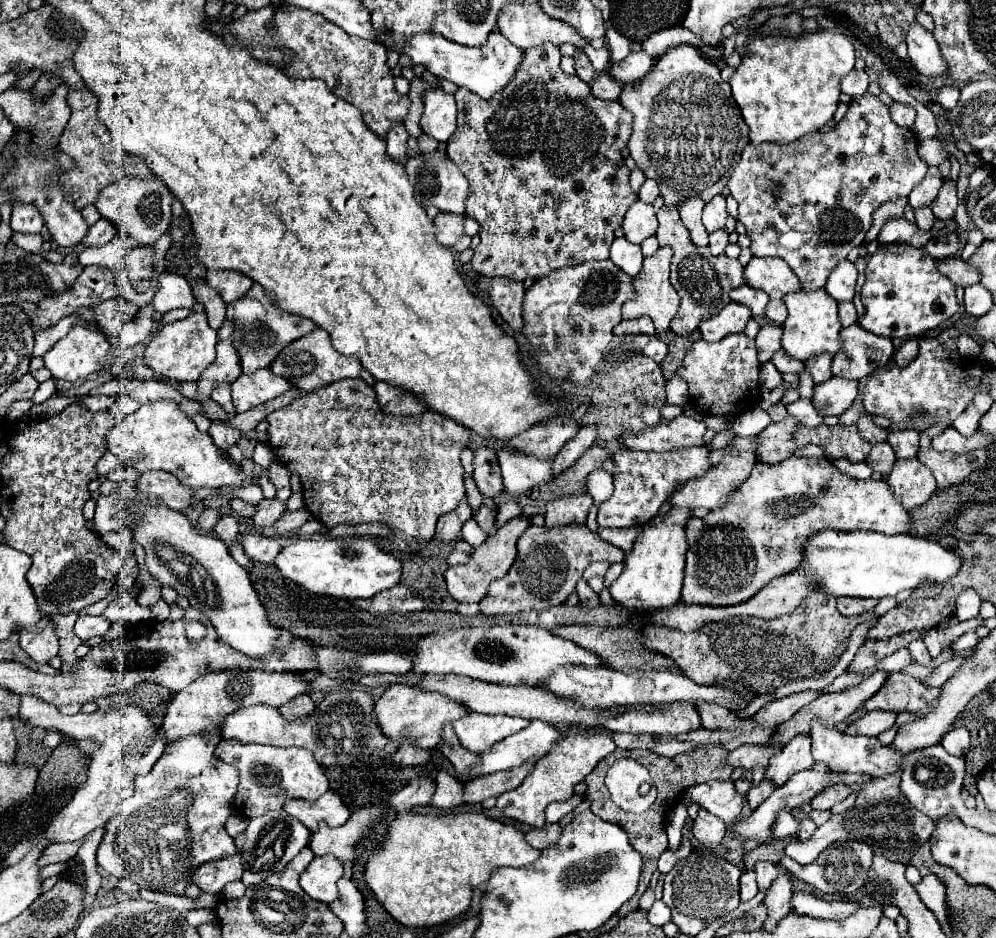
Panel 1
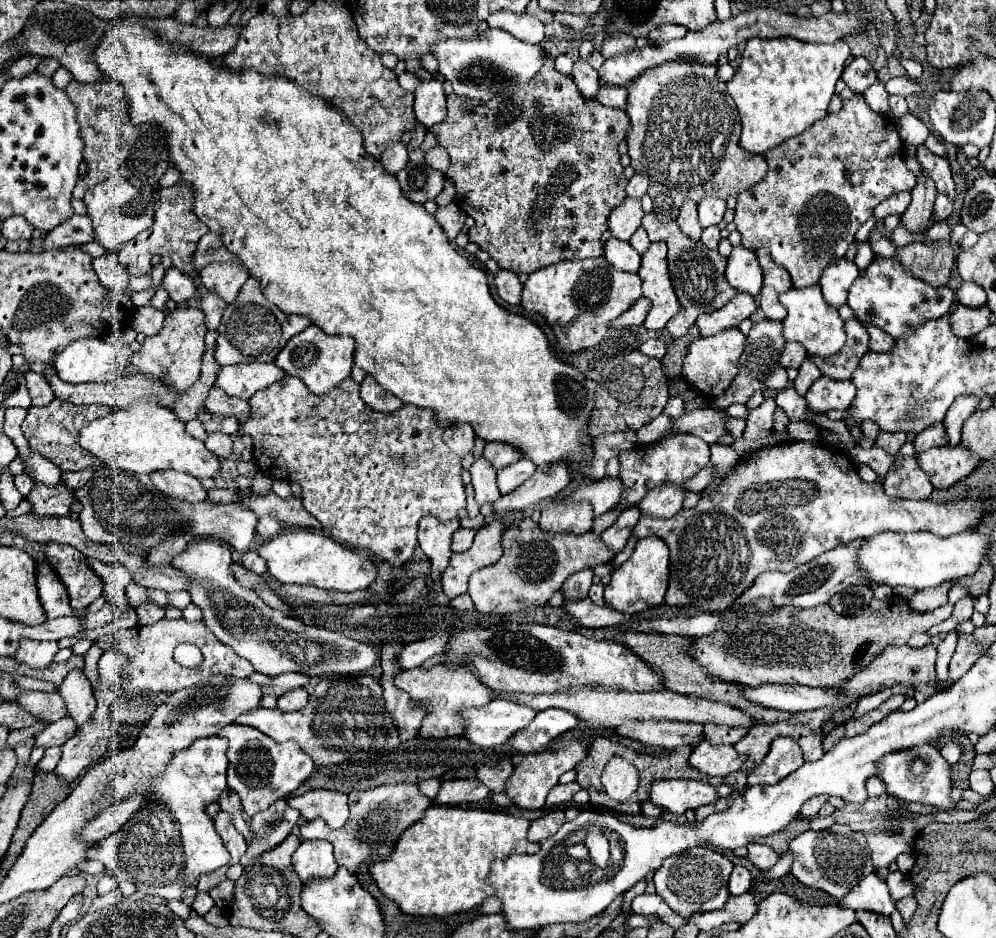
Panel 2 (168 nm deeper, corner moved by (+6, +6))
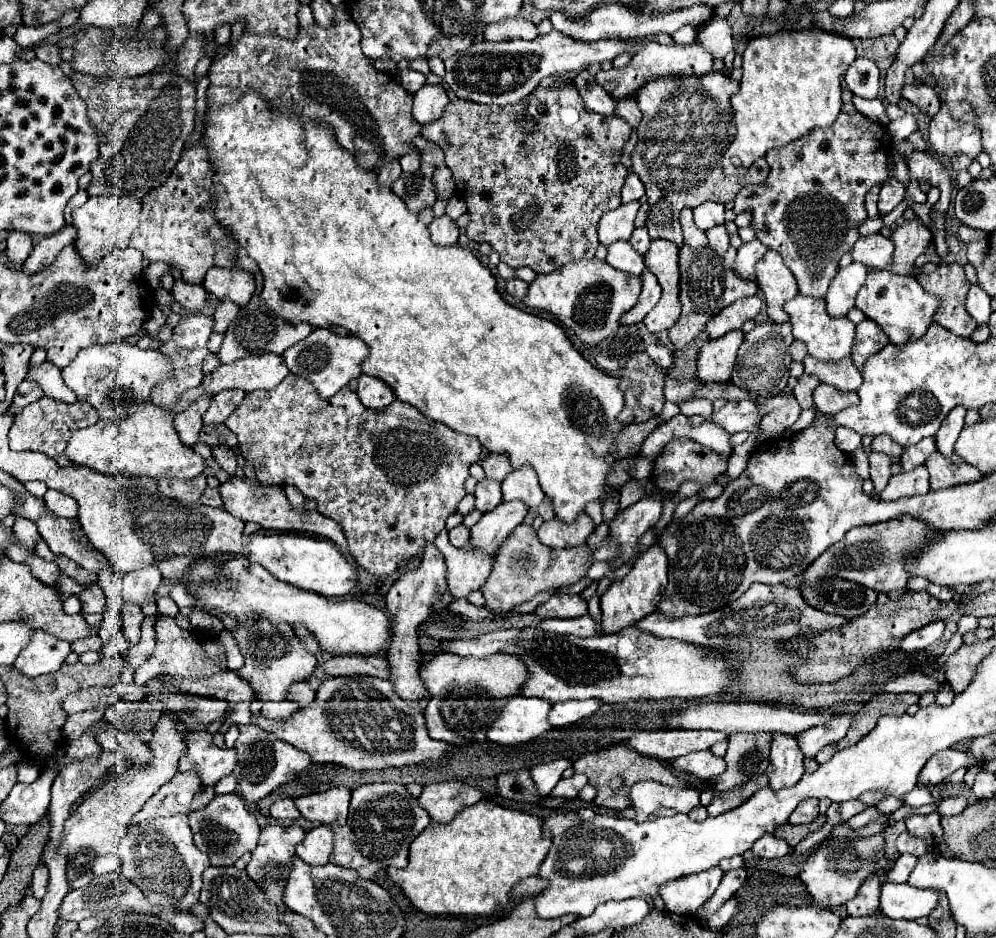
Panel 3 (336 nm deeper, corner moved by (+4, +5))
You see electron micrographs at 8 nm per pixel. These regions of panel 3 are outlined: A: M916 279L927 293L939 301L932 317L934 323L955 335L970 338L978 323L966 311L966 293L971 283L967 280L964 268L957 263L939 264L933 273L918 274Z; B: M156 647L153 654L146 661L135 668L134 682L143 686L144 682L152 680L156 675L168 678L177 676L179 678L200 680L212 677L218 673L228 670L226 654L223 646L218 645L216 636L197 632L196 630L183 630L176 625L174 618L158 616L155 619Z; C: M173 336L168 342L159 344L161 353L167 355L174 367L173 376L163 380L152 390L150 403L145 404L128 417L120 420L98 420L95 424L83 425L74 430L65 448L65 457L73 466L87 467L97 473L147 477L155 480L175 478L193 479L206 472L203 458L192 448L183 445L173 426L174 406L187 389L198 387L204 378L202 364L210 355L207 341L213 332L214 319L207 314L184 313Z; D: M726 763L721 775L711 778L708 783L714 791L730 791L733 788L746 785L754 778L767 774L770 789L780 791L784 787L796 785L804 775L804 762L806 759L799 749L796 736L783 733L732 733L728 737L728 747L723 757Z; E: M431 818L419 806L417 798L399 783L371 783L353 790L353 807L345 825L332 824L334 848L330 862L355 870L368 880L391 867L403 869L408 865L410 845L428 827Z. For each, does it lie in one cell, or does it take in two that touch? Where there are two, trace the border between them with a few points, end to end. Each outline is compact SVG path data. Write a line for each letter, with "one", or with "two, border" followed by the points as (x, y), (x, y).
A: one
B: one
C: two, border (150, 402), (162, 408), (173, 412)
D: two, border (772, 734), (768, 750), (769, 762), (765, 768), (765, 773)
E: one

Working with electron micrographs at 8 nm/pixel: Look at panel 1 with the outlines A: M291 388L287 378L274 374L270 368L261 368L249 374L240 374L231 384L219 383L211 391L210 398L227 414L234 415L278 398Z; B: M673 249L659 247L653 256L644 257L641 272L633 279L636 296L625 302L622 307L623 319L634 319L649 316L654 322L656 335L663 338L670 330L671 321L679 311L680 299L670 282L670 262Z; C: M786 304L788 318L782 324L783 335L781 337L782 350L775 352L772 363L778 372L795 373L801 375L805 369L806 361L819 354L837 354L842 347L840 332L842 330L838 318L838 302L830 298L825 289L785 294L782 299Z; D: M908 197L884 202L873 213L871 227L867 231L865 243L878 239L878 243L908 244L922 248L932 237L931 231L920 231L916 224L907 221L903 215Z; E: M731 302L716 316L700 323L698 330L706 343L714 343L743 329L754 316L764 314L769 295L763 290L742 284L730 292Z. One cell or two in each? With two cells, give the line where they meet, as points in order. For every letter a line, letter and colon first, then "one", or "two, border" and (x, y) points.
A: two, border (231, 384), (230, 396), (236, 412)
B: one
C: two, border (782, 349), (800, 359), (803, 363)
D: two, border (902, 217), (890, 219), (880, 229), (878, 238)
E: two, border (731, 301), (738, 301), (745, 305), (753, 316)

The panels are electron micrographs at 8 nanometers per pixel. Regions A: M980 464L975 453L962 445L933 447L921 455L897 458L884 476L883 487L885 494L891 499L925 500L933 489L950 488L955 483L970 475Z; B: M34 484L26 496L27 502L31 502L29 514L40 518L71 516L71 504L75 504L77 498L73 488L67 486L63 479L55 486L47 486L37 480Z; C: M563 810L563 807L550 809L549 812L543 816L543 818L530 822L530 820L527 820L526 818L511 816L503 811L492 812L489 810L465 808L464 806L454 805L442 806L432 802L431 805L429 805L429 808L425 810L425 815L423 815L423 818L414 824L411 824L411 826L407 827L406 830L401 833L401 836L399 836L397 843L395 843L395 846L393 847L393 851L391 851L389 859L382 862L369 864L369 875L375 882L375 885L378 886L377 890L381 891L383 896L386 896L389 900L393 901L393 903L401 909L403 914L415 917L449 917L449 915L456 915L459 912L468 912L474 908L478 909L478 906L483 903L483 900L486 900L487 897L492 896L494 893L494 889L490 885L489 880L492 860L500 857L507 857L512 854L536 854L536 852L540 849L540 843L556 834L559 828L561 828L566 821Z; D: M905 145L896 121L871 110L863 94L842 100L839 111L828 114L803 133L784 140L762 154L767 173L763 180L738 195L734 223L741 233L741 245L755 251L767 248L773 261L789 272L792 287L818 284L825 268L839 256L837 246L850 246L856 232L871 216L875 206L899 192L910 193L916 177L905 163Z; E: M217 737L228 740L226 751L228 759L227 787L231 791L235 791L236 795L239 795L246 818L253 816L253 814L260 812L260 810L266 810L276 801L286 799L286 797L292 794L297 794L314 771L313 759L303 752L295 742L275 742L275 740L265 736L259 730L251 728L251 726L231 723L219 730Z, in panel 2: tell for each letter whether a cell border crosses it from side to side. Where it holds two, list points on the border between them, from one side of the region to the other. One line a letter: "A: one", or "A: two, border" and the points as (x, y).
A: two, border (916, 455), (915, 461), (918, 467), (928, 477), (930, 484), (934, 488)
B: one
C: two, border (530, 822), (526, 837), (530, 841), (539, 843)
D: one
E: one

